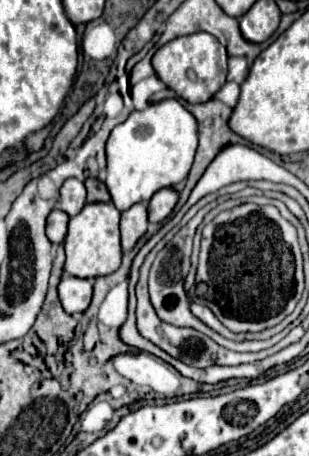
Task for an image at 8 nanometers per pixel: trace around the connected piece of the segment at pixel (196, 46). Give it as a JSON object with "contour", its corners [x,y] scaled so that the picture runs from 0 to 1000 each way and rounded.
{"contour":[[[634,70],[615,79],[563,83],[524,105],[511,105],[492,123],[492,145],[505,154],[505,167],[544,193],[557,193],[583,215],[634,228],[673,224],[718,193],[718,184],[731,180],[738,127],[728,101],[706,96],[686,75]]]}

